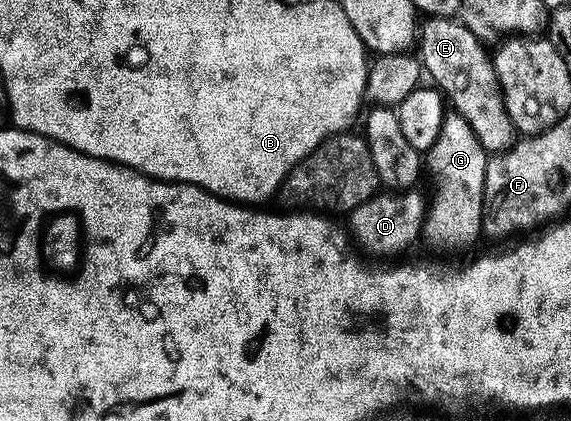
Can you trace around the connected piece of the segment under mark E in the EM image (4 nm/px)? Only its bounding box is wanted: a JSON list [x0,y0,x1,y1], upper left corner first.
[415,17,515,154]

